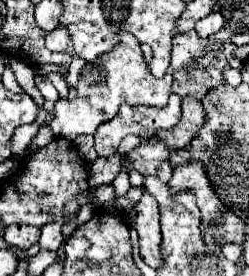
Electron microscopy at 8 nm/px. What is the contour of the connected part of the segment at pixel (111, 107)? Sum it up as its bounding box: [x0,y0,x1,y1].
[48,33,172,141]

